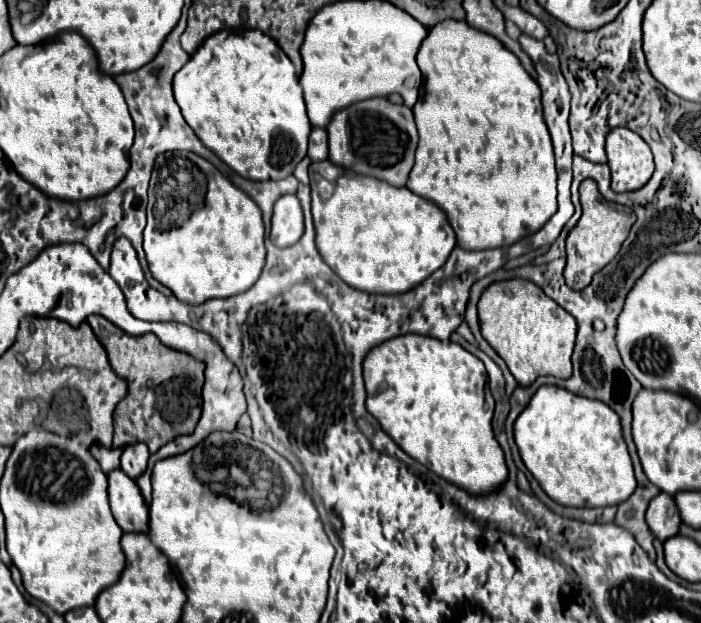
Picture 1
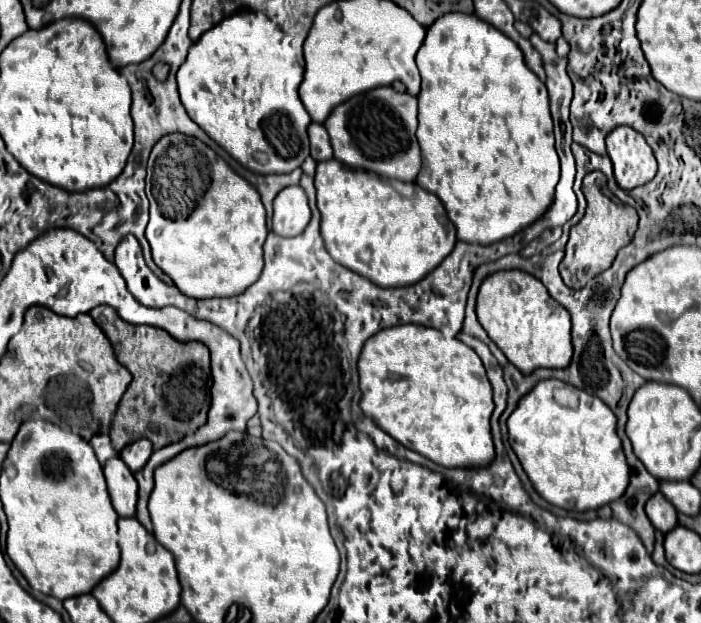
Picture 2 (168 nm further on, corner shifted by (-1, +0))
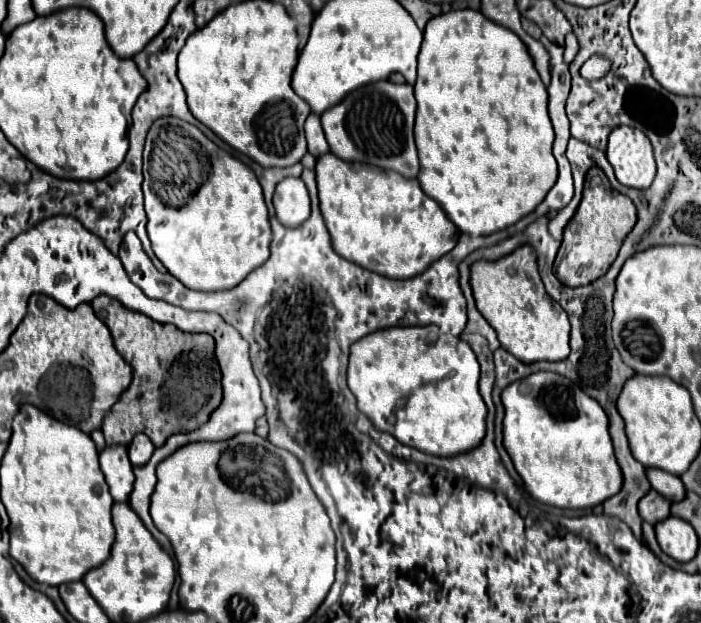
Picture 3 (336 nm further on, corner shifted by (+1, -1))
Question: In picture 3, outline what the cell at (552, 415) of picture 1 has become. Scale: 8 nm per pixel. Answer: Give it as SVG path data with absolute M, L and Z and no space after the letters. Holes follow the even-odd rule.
M539 371L501 393L505 405L503 445L529 495L561 509L601 505L621 491L623 477L611 449L607 413L563 375ZM533 397L539 411L533 411Z

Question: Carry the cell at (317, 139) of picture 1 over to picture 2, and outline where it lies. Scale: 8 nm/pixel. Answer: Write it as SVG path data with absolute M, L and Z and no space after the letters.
M311 122L307 132L309 132L309 140L311 140L311 156L317 162L331 160L333 158L333 148L331 148L331 142L329 142L329 136L327 136L323 124Z

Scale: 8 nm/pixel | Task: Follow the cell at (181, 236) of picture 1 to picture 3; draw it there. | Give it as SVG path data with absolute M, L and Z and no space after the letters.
M163 117L157 119L153 123L153 127L147 133L147 141L145 141L145 151L143 151L143 195L145 195L145 211L147 211L147 235L151 239L153 251L157 255L157 259L165 265L165 269L177 277L187 289L193 291L225 291L225 289L233 289L237 287L251 271L255 271L257 267L261 267L267 259L269 259L269 241L271 241L271 225L269 225L269 215L267 215L267 207L263 201L263 191L261 185L255 177L255 173L243 165L239 159L231 157L229 153L225 153L223 149L219 149L213 141L209 141L197 127L193 127L191 123L185 123L181 119L175 117Z

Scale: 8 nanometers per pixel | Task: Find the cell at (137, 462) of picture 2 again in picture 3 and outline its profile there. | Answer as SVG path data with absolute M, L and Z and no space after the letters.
M139 433L137 437L133 437L133 441L131 441L131 445L127 447L127 451L129 451L131 465L139 467L139 465L145 465L145 463L151 459L151 455L153 455L153 451L155 451L155 445L149 441L147 435Z

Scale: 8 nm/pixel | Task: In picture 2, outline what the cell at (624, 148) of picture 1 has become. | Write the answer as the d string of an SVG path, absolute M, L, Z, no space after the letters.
M617 126L607 136L607 154L613 162L617 184L623 190L633 190L651 182L657 174L657 160L651 146L631 126Z

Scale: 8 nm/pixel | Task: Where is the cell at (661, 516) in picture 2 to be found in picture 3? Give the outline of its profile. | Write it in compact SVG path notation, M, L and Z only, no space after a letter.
M653 489L639 501L639 515L643 517L643 521L647 521L651 525L665 521L669 517L669 509L671 509L671 501L661 497Z

